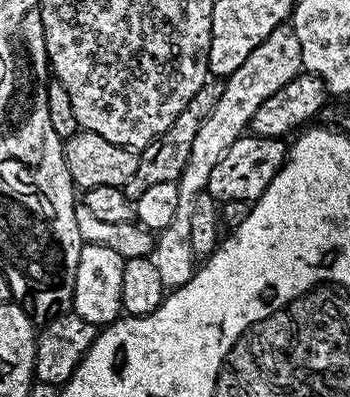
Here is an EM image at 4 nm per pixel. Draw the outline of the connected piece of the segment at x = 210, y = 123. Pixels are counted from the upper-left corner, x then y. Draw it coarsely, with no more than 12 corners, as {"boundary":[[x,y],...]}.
{"boundary":[[294,27],[226,76],[177,180],[177,214],[149,256],[164,289],[197,270],[189,221],[209,173],[261,101],[302,71]]}

